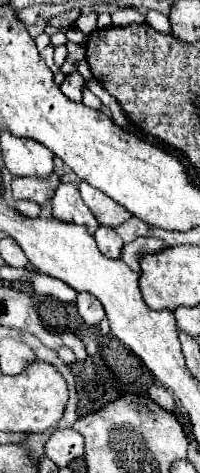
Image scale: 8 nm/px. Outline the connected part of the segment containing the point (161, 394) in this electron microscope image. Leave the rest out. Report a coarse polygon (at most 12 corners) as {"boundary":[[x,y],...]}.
{"boundary":[[150,385],[150,397],[174,411],[174,397],[162,385]]}

